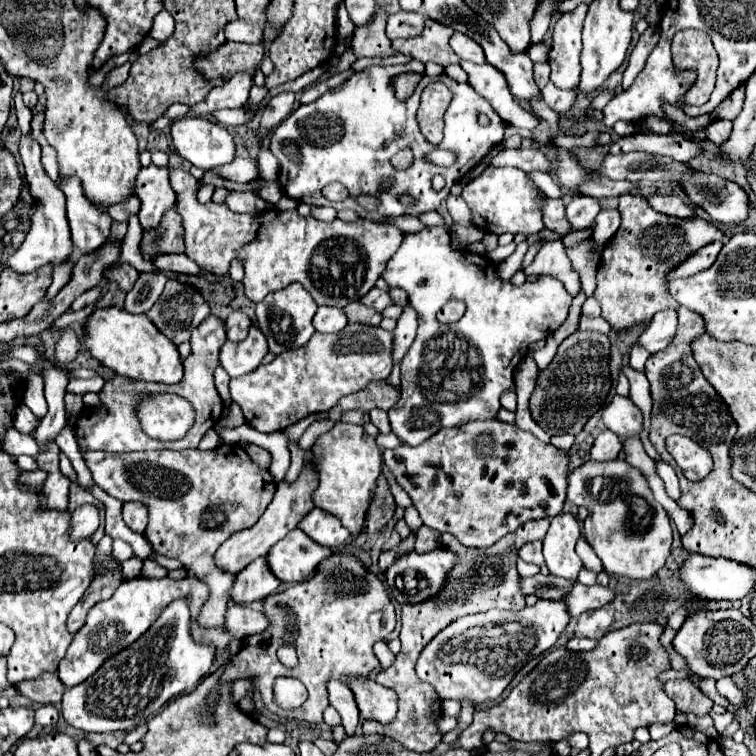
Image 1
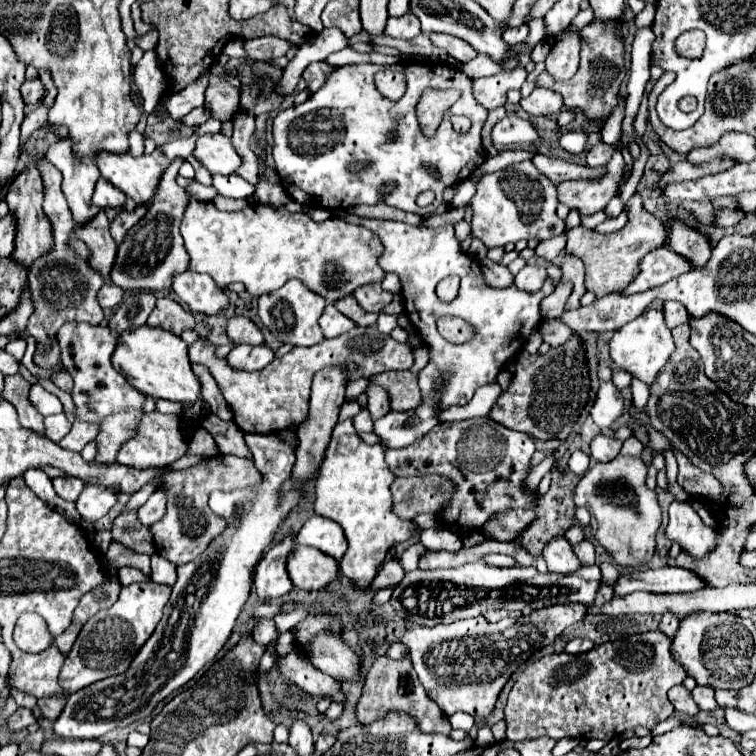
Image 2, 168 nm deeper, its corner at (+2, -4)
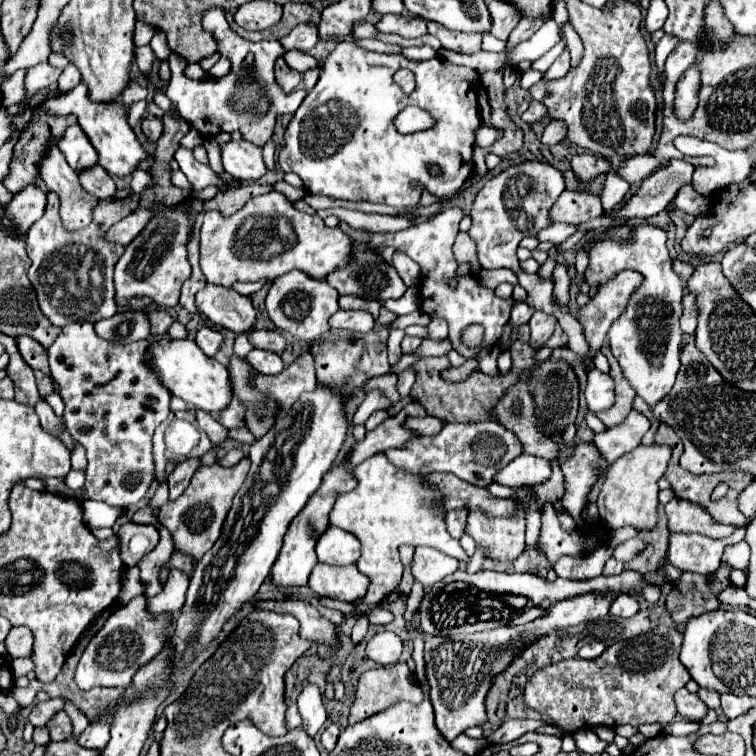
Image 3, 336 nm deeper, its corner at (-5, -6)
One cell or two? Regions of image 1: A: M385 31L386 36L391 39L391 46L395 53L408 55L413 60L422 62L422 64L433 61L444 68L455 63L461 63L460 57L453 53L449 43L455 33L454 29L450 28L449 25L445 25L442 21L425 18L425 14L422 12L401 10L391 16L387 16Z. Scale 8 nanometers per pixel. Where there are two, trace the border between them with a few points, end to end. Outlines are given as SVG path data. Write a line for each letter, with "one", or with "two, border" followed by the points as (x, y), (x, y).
A: two, border (425, 18), (423, 29), (417, 36), (408, 38), (397, 37), (391, 40)

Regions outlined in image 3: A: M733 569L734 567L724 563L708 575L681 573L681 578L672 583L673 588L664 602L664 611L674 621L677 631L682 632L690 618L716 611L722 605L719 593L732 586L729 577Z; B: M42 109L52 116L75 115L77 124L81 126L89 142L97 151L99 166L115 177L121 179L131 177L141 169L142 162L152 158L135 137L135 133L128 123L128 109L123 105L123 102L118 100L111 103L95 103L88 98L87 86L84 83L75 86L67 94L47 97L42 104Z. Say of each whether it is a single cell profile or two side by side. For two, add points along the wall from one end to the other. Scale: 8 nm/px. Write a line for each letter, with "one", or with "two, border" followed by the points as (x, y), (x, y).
A: one
B: one

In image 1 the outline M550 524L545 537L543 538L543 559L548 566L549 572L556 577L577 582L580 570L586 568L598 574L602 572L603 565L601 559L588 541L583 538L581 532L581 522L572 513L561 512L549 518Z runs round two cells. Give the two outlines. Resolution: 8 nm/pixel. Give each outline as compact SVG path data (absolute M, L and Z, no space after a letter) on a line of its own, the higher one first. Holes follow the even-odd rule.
M561 512L549 518L550 524L543 538L543 559L548 566L549 572L556 577L577 582L583 562L576 553L576 542L582 536L581 522L572 513Z
M583 536L578 539L575 550L583 562L583 568L586 568L588 571L593 571L596 574L602 572L604 566L594 549L588 545L588 541Z

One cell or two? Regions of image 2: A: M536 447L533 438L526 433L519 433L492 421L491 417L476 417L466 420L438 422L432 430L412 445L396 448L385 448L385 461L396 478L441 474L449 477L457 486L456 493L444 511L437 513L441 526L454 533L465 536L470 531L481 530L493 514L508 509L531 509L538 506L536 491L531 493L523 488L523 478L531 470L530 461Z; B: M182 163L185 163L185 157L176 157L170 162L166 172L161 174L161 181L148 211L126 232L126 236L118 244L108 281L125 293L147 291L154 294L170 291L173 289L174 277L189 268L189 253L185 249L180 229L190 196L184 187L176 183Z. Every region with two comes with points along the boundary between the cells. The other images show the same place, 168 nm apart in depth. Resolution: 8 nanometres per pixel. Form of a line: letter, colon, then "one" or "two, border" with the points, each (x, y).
A: one
B: one

